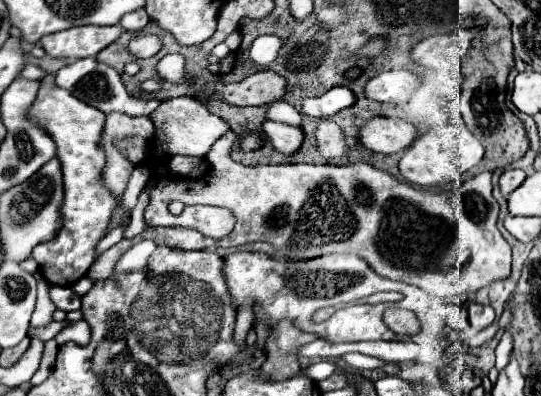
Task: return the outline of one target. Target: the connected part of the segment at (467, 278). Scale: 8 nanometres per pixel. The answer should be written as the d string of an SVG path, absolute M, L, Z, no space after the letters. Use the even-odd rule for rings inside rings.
M191 97L169 99L169 101L163 101L149 117L131 117L119 112L111 112L107 115L107 123L103 129L103 147L105 147L105 155L107 155L107 165L103 169L103 181L115 193L117 199L121 199L121 195L127 187L127 179L131 177L131 171L135 169L135 165L125 155L121 155L121 151L115 146L115 141L119 139L121 133L120 130L128 130L128 134L132 134L132 136L138 134L147 140L153 137L149 141L151 157L155 155L153 147L163 151L163 155L181 154L205 157L207 151L211 149L211 145L221 135L223 136L209 151L209 169L201 177L195 177L195 179L169 175L167 157L161 157L161 161L157 161L157 159L147 161L147 163L151 163L151 171L153 171L153 177L150 180L153 189L149 191L150 202L144 217L151 218L149 225L161 225L161 227L151 227L133 239L121 239L117 245L113 245L111 249L101 253L86 274L93 282L105 281L109 276L112 276L115 273L115 265L117 265L119 257L127 249L131 249L135 243L139 243L141 239L153 239L157 245L169 245L173 249L183 249L183 251L201 251L207 247L239 247L239 245L245 245L251 241L267 241L277 249L277 255L283 259L313 259L313 257L329 255L329 253L355 253L355 255L363 257L379 275L389 277L393 281L403 281L403 283L421 287L431 295L475 293L475 291L489 287L491 283L507 279L511 275L511 247L503 239L501 231L497 229L499 203L493 197L491 173L479 173L477 177L465 181L455 191L429 193L429 191L419 191L407 183L401 183L395 177L391 177L389 173L379 171L367 163L355 163L355 165L345 165L345 167L337 167L337 165L255 165L255 167L245 167L245 165L235 163L231 159L231 148L238 142L239 136L233 131L229 131L227 121L223 121L221 117L211 113L203 103L199 103ZM173 200L183 201L185 205L196 206L187 206L183 215L175 217L165 209L166 201Z

